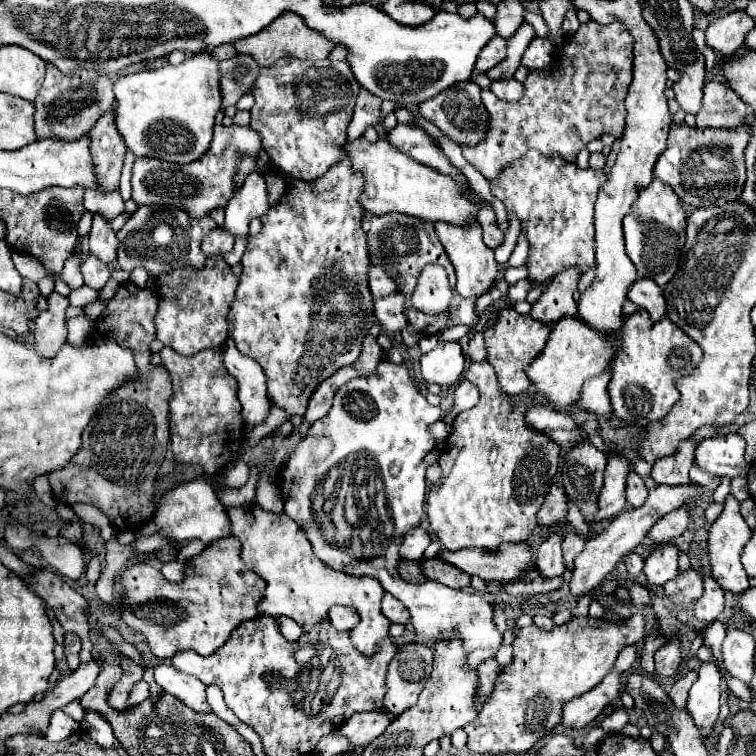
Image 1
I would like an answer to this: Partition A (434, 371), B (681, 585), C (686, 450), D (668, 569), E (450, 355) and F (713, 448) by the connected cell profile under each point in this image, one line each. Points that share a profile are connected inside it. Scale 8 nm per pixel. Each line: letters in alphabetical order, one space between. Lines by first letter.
A E
B
C
D
F

